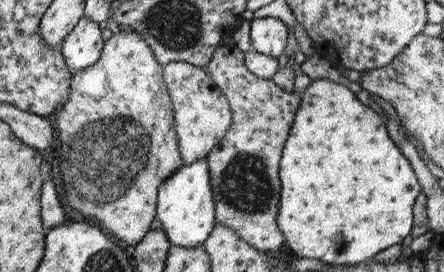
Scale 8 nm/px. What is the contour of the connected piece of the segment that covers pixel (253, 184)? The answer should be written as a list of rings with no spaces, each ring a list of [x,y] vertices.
[[[227,42],[217,46],[203,69],[226,96],[231,122],[223,138],[206,154],[215,223],[229,226],[239,239],[257,251],[275,252],[284,245],[275,216],[279,204],[277,170],[301,95],[285,92],[271,79],[253,76],[243,64],[243,52]]]

